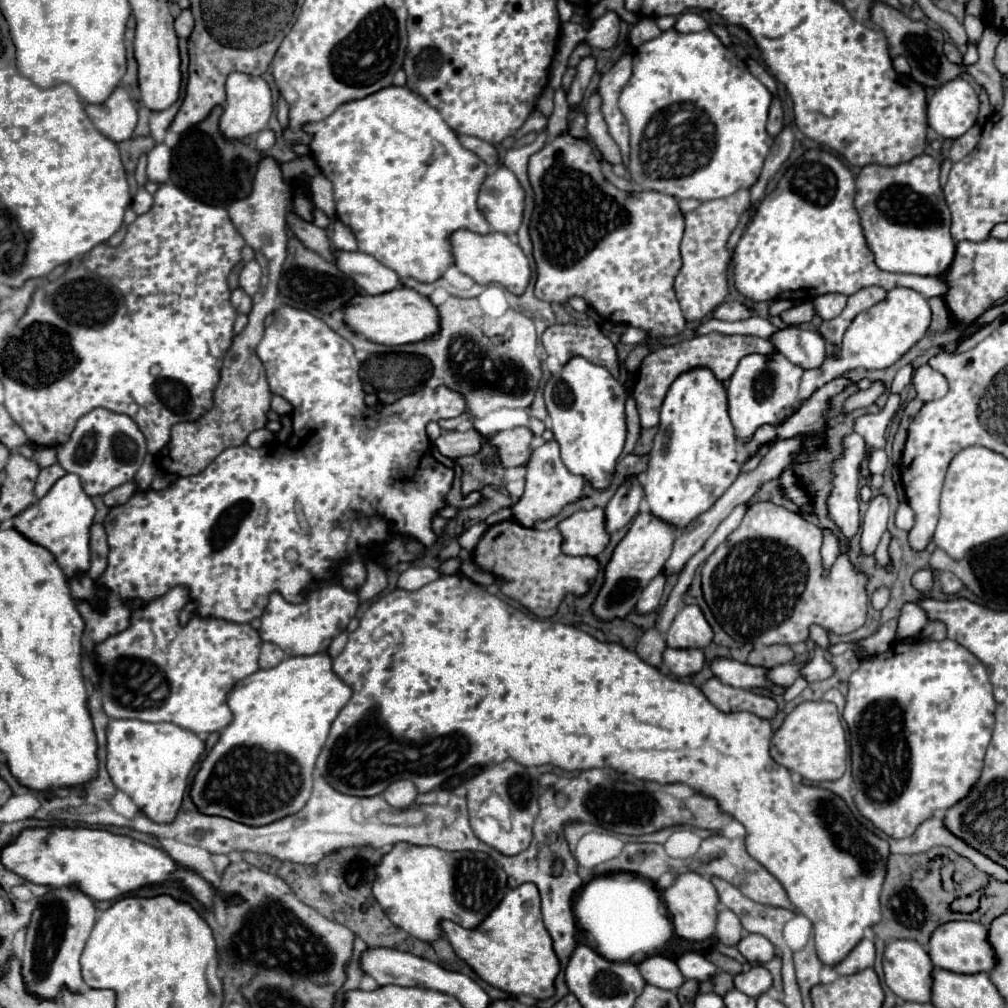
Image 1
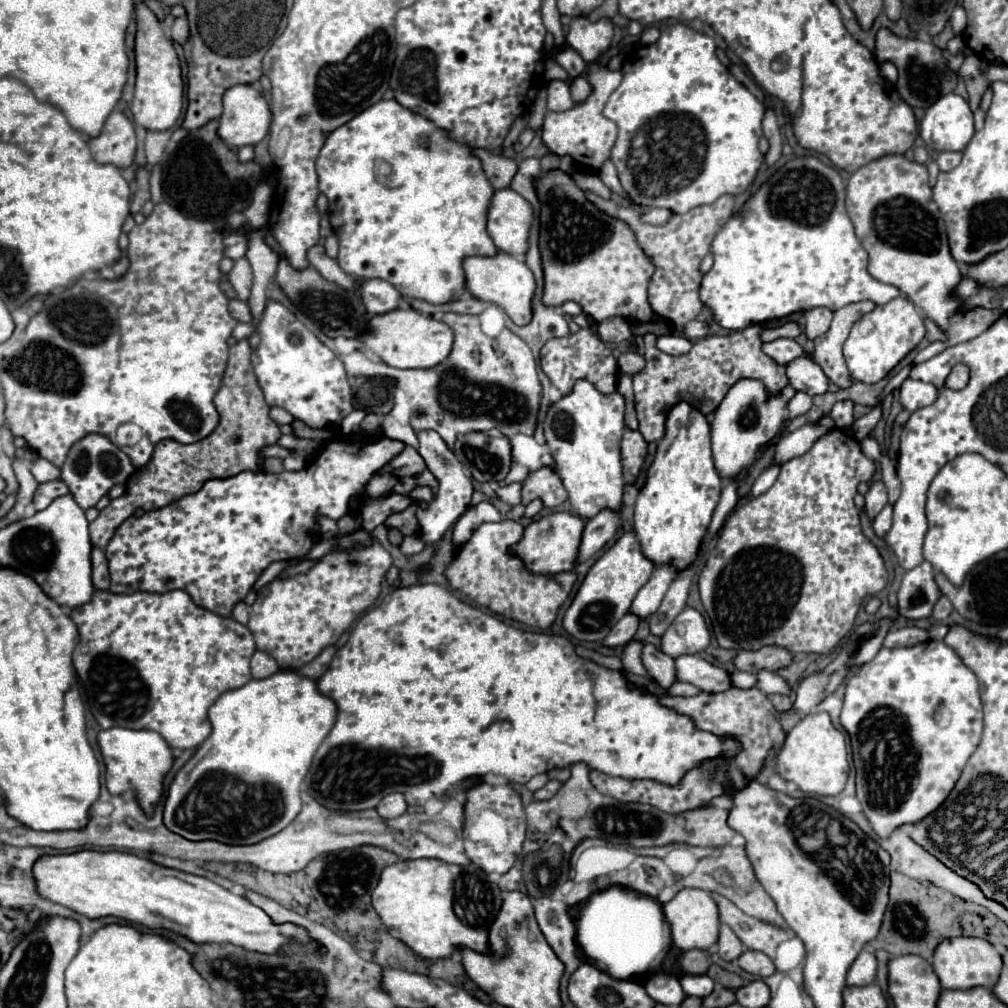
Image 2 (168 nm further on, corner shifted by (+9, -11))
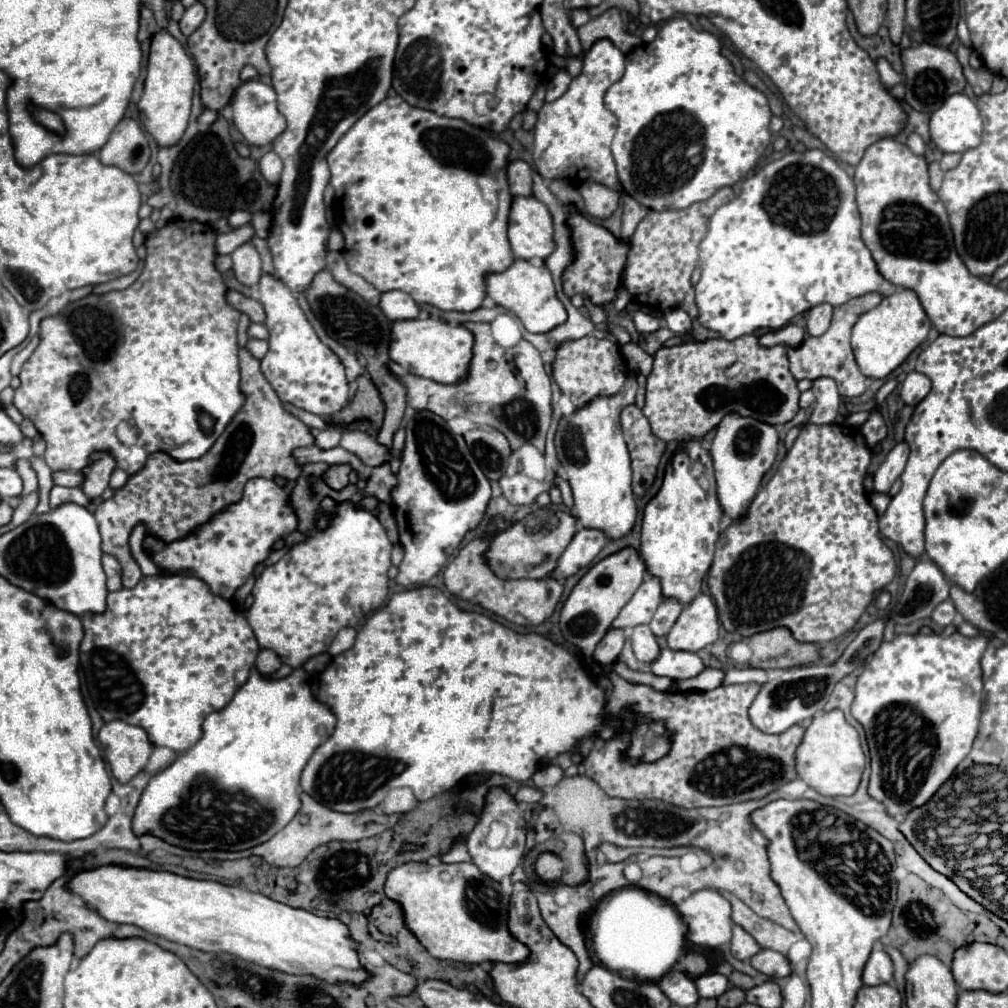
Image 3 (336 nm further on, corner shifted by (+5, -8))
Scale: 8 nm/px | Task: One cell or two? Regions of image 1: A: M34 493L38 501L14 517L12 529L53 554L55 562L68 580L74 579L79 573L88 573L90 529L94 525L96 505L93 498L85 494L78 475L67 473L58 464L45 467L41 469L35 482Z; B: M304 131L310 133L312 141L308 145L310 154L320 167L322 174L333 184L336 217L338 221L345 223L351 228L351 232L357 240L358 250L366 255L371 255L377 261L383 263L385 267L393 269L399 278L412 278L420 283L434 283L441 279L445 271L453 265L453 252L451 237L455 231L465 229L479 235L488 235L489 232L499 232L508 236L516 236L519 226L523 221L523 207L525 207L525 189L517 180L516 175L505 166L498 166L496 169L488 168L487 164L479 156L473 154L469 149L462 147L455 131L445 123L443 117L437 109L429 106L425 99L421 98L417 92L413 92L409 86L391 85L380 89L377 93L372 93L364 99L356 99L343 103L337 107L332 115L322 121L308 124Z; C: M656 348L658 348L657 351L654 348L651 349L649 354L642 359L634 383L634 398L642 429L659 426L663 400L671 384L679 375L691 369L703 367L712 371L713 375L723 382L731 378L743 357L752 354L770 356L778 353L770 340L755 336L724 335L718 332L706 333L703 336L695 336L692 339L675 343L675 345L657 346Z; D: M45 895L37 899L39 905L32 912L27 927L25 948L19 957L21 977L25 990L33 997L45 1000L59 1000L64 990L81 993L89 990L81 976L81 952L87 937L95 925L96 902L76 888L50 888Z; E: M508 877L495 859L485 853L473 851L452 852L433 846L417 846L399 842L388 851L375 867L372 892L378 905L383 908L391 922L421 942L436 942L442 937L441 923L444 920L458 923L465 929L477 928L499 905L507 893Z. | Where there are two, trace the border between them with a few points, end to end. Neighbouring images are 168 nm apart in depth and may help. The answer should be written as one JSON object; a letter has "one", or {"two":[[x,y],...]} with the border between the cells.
{"A":{"two":[[67,474],[62,476],[38,499]]},"B":{"two":[[491,170],[479,187],[476,201],[491,231]]},"C":"one","D":"one","E":"one"}

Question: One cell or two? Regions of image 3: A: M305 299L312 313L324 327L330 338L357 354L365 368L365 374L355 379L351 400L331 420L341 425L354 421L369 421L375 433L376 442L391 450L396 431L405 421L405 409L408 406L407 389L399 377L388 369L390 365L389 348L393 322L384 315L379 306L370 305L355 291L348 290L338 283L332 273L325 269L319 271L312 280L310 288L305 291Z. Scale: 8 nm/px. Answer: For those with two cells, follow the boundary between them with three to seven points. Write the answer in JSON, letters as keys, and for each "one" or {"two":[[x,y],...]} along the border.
{"A":{"two":[[365,374],[372,381],[384,407],[382,424],[376,433]]}}

